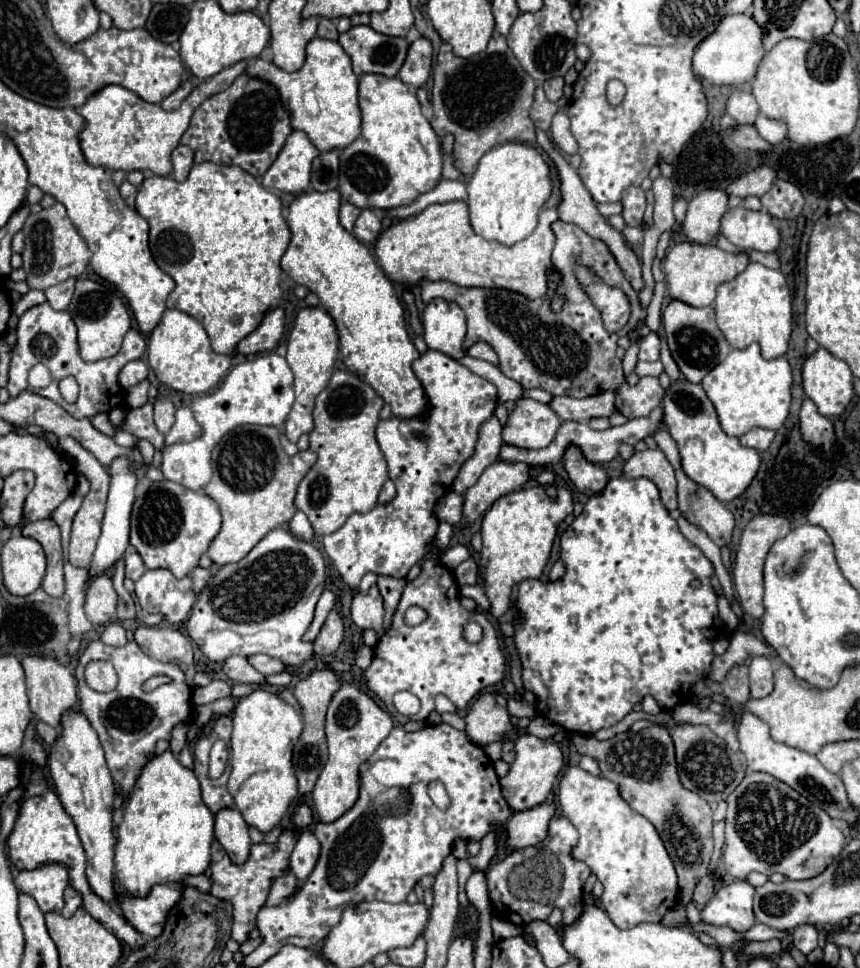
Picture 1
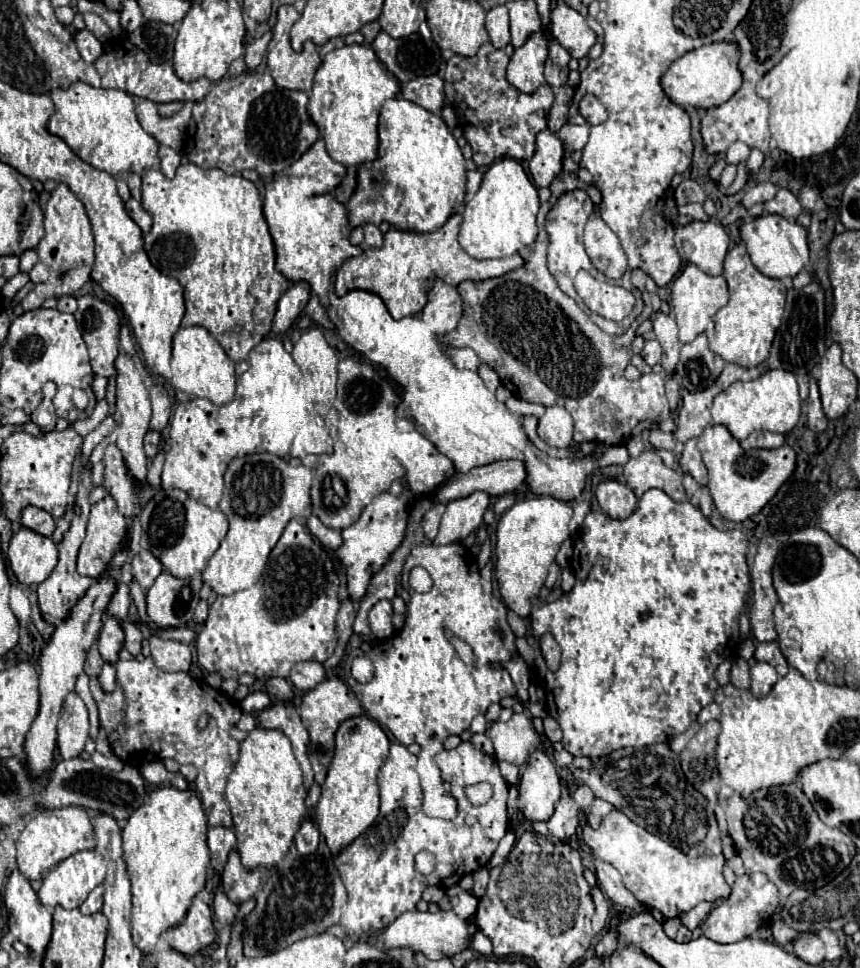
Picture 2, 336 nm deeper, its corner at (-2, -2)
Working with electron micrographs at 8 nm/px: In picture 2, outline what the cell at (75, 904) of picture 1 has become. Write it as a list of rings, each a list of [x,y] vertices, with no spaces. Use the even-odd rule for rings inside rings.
[[[99,885],[97,889],[93,889],[89,893],[89,897],[85,899],[85,903],[81,905],[81,913],[85,913],[85,915],[97,913],[97,911],[101,911],[101,905],[103,905],[103,887]]]

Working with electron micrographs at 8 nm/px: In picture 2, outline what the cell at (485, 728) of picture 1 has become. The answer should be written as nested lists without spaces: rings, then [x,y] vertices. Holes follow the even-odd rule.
[[[513,713],[509,721],[495,721],[487,731],[499,761],[526,763],[529,754],[541,746],[541,739],[525,713]]]

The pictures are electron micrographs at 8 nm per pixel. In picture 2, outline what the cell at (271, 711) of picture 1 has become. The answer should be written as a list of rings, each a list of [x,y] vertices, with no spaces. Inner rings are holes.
[[[255,727],[247,739],[241,741],[239,761],[235,763],[225,797],[233,813],[233,827],[237,833],[237,851],[247,869],[275,867],[289,851],[295,833],[305,815],[307,789],[303,785],[303,771],[293,755],[289,737],[279,729]]]

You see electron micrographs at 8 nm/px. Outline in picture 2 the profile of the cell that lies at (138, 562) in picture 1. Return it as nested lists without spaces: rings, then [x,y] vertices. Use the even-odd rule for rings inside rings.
[[[141,549],[139,553],[133,555],[133,559],[131,559],[131,569],[133,569],[133,571],[131,571],[131,573],[133,573],[133,579],[135,579],[143,589],[149,589],[149,587],[153,585],[155,577],[163,571],[163,565],[161,565],[161,561],[159,561],[153,553]]]

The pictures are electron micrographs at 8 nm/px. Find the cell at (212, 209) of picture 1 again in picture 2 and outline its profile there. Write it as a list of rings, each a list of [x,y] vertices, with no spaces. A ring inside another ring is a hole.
[[[183,161],[177,169],[177,175],[173,179],[167,179],[161,171],[157,169],[149,169],[145,175],[143,175],[143,197],[141,197],[141,205],[151,213],[153,217],[153,227],[151,231],[145,235],[145,251],[151,259],[151,263],[165,275],[169,277],[175,277],[183,289],[185,289],[185,317],[181,321],[183,327],[191,327],[191,325],[201,325],[205,327],[215,339],[217,343],[225,349],[225,353],[235,361],[245,361],[247,355],[251,353],[253,347],[257,347],[263,337],[271,331],[271,319],[275,315],[275,309],[277,309],[277,301],[279,297],[289,289],[289,279],[283,277],[279,271],[275,271],[275,243],[273,243],[273,237],[269,233],[269,227],[267,227],[267,221],[265,221],[265,215],[263,215],[263,199],[257,191],[257,187],[247,181],[245,177],[241,175],[227,175],[223,173],[221,169],[201,169],[189,161]]]

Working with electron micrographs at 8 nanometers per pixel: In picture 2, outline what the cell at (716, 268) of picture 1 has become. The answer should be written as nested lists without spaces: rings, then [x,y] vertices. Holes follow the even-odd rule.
[[[685,265],[683,271],[677,275],[671,287],[671,309],[679,327],[679,341],[691,343],[697,335],[705,333],[709,327],[713,327],[713,315],[725,307],[729,301],[729,289],[723,275],[707,275],[699,271],[695,265]]]

